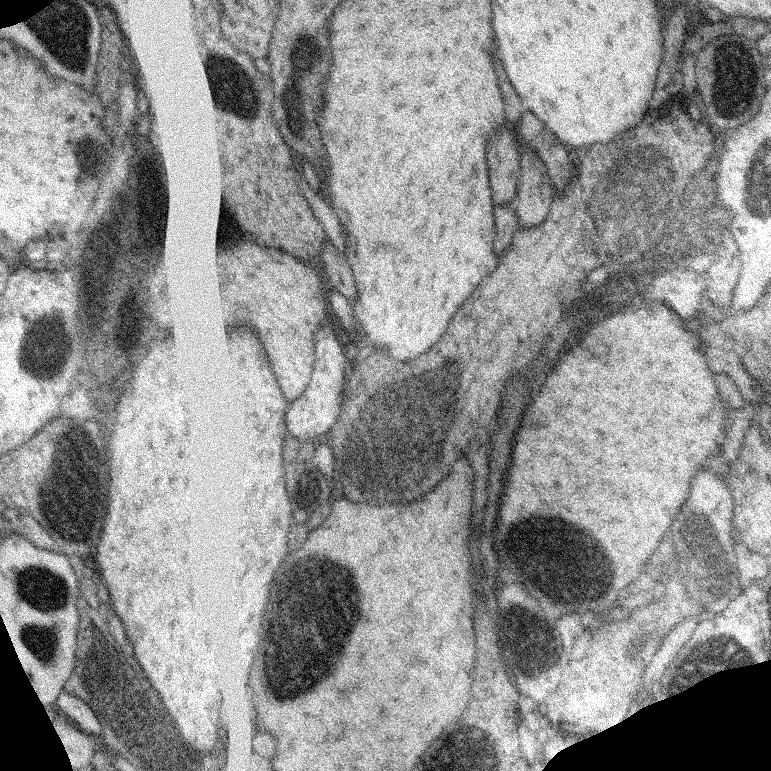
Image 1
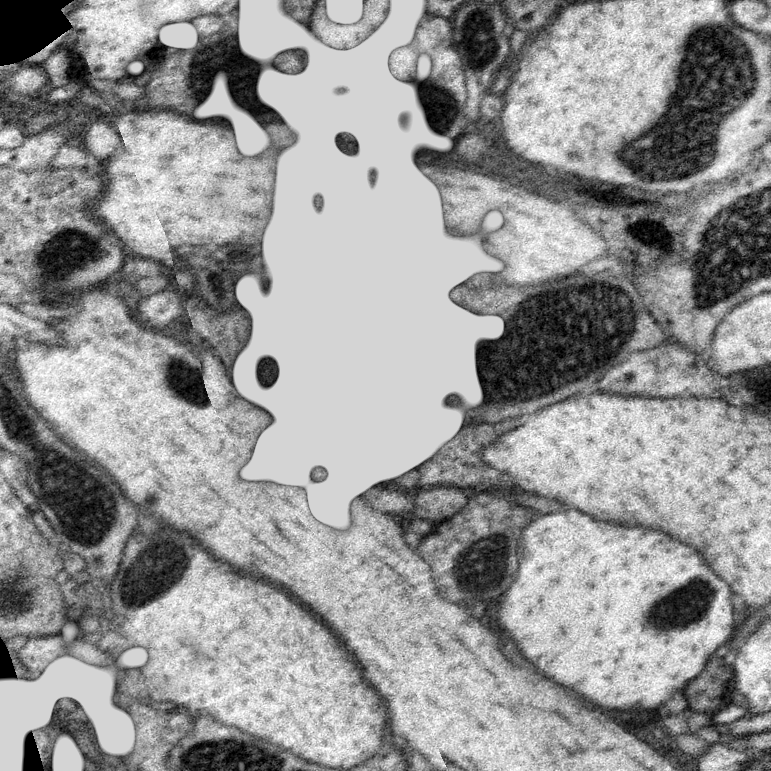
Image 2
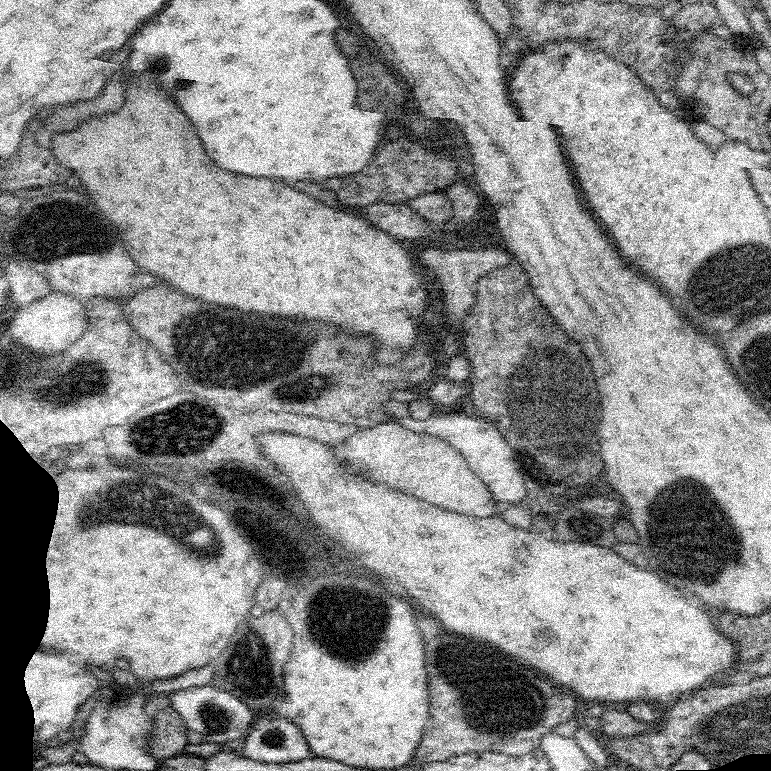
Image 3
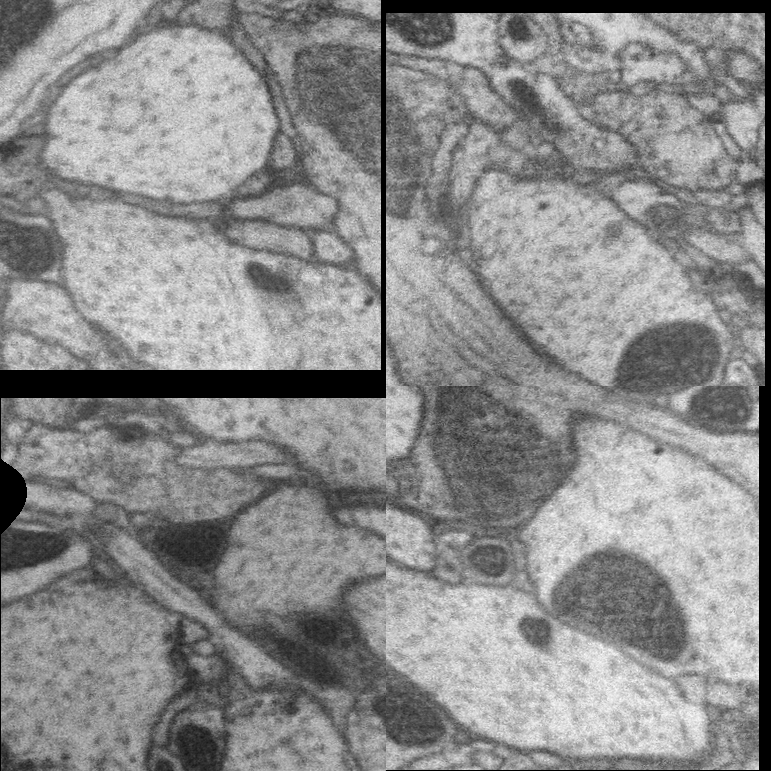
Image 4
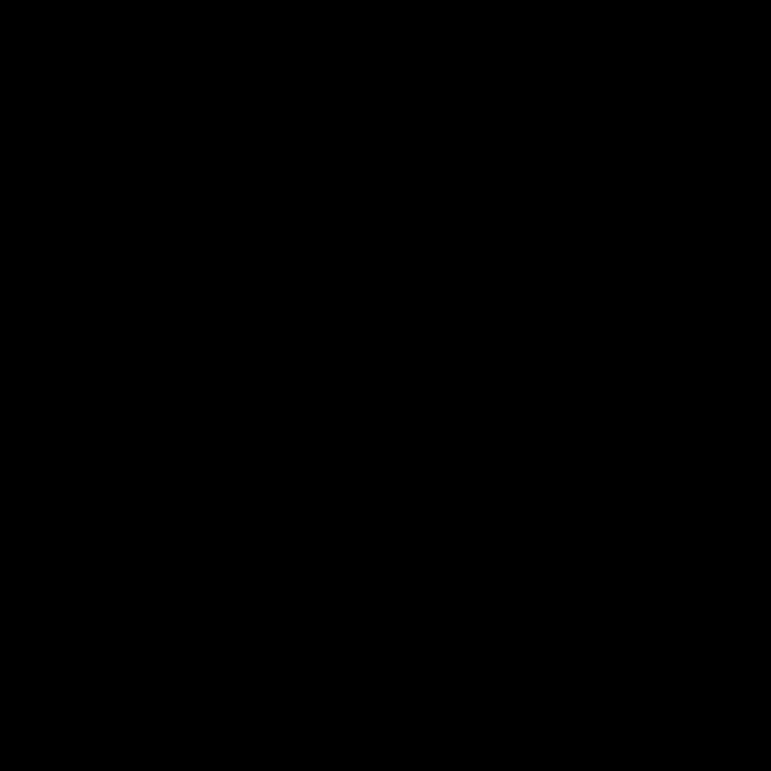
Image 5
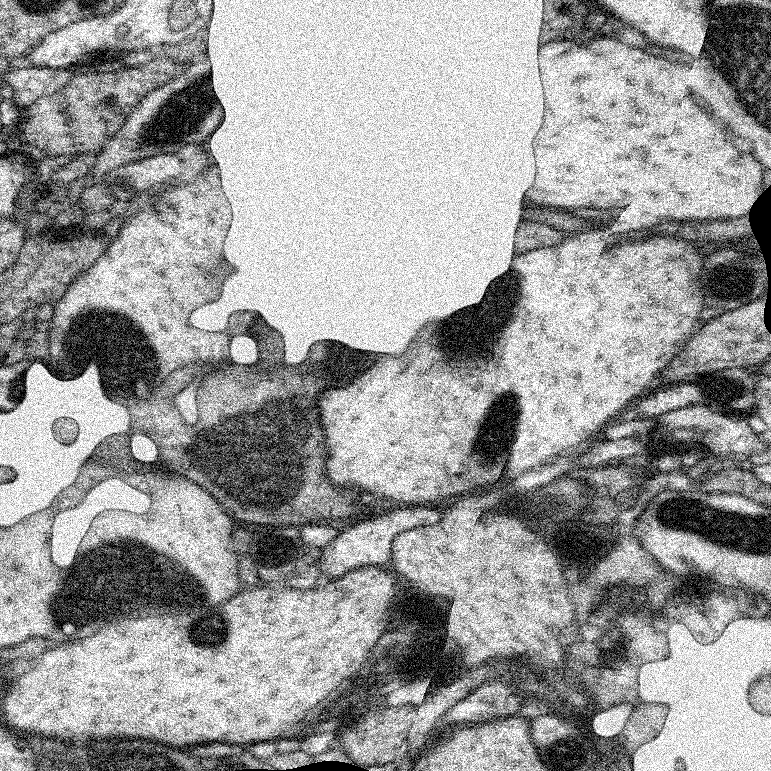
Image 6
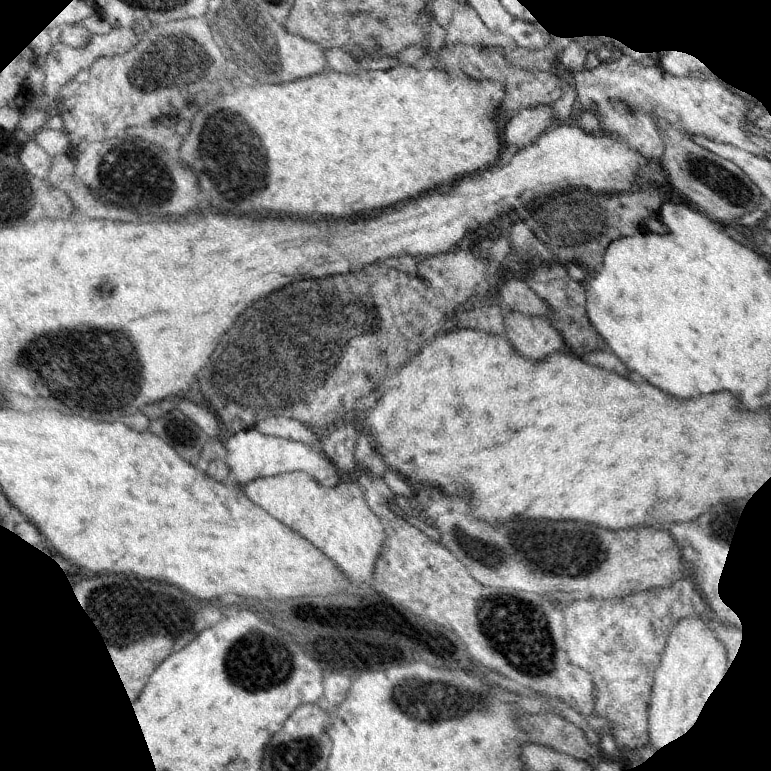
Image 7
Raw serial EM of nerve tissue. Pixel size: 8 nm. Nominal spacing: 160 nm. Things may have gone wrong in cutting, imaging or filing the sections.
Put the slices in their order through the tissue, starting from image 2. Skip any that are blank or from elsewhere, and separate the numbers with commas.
2, 3, 7, 1, 4, 6

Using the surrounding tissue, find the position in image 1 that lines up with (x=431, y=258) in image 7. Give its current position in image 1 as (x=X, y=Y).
(x=523, y=325)

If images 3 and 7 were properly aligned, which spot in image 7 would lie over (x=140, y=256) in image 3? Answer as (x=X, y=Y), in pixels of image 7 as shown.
(x=687, y=507)

